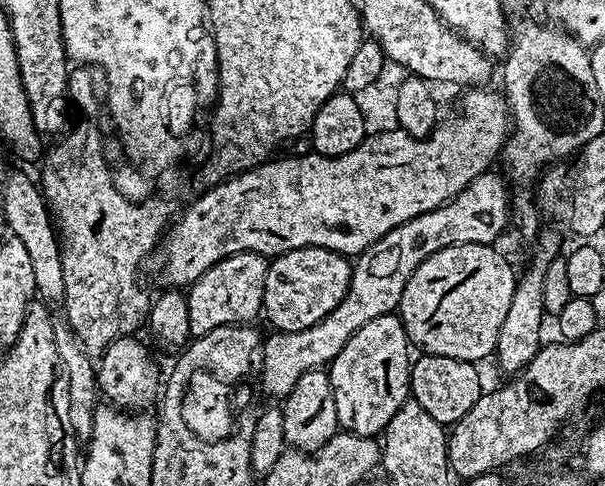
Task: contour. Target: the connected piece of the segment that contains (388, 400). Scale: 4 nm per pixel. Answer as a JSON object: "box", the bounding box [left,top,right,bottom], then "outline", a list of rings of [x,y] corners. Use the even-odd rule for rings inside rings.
{"box":[329,314,413,438],"outline":[[[395,314],[373,318],[345,342],[344,348],[329,364],[335,399],[339,401],[340,429],[372,438],[386,433],[403,403],[409,399],[413,363],[410,350],[403,321]]]}

